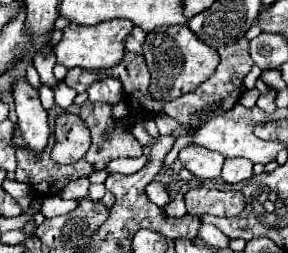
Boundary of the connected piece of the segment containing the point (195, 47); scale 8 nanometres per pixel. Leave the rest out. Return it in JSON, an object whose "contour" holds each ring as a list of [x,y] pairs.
{"contour":[[[188,26],[174,28],[158,28],[158,32],[150,32],[144,42],[144,58],[150,70],[150,96],[160,102],[176,100],[188,92],[194,92],[204,80],[208,80],[220,62],[220,56],[214,48],[202,44]]]}

